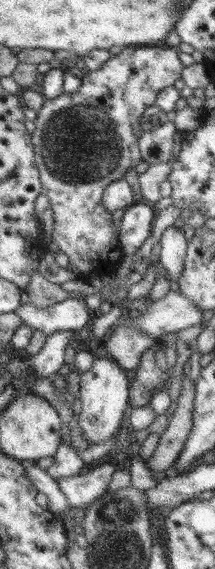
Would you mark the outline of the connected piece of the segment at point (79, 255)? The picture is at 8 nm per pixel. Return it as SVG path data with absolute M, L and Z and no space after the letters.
M161 43L124 47L120 54L110 57L99 70L84 71L77 94L47 99L37 111L38 116L34 120L37 128L31 137L42 194L49 198L53 210L51 238L60 251L68 256L69 268L77 273L89 273L95 277L111 276L122 261L123 249L113 228L111 212L102 207L102 197L110 182L121 180L128 168L135 168L142 161L138 143L143 131L139 128L139 121L146 109L155 105L159 92L180 80L185 67L178 58L178 52L178 47Z

